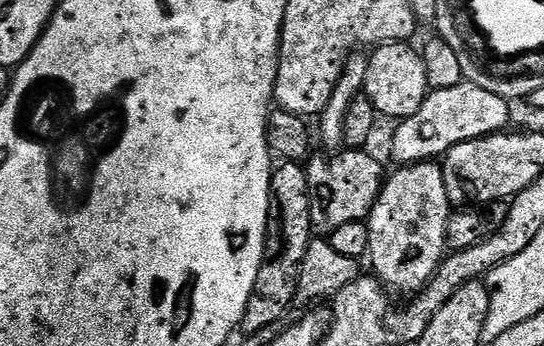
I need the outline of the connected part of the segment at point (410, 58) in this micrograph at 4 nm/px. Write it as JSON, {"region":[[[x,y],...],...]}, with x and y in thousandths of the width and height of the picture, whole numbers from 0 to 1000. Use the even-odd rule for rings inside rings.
{"region":[[[746,118],[706,121],[680,147],[667,234],[667,272],[682,295],[691,332],[724,347],[759,335],[789,269],[776,153]]]}

